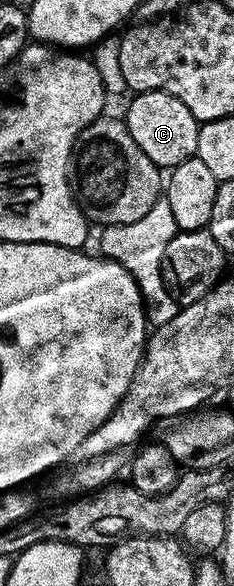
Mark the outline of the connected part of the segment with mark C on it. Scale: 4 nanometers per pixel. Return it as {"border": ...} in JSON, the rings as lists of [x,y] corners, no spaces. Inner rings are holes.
{"border":[[[162,90],[155,92],[134,93],[129,102],[129,111],[123,114],[125,126],[131,132],[131,140],[147,152],[147,156],[158,168],[172,168],[183,164],[183,160],[194,157],[199,140],[198,120],[191,116],[183,100],[175,100]]]}

